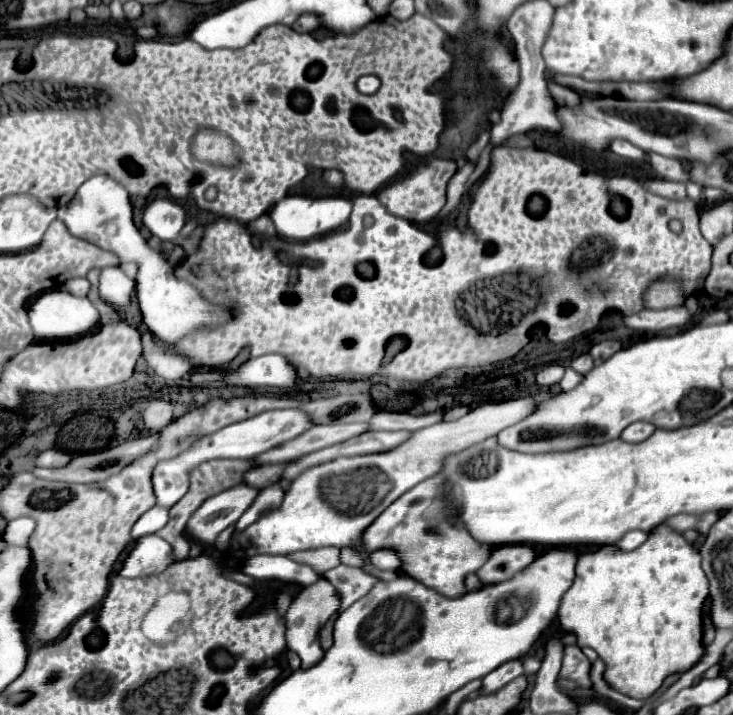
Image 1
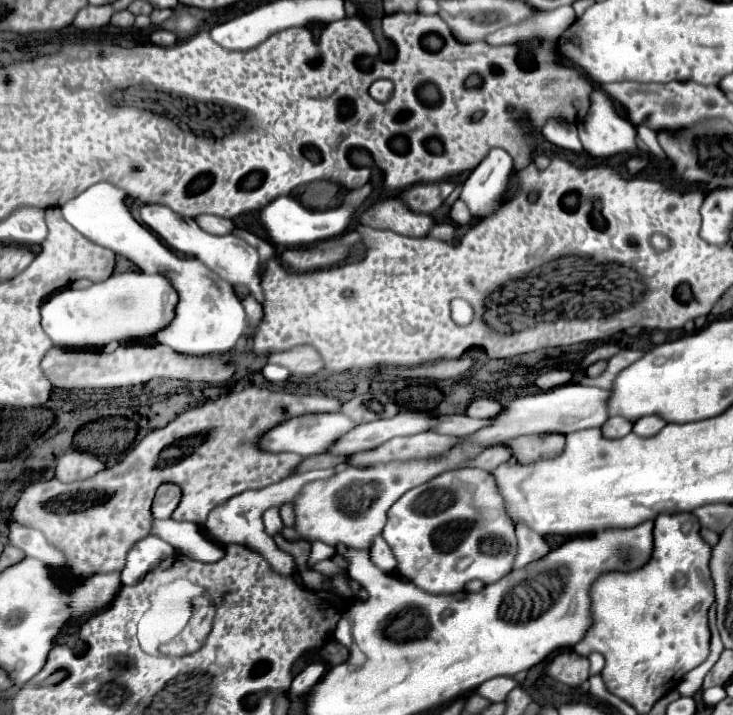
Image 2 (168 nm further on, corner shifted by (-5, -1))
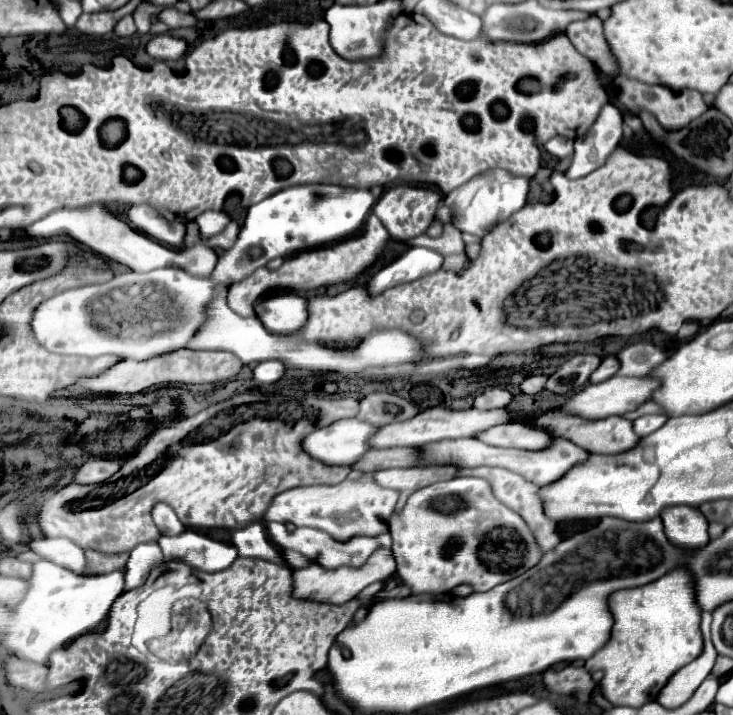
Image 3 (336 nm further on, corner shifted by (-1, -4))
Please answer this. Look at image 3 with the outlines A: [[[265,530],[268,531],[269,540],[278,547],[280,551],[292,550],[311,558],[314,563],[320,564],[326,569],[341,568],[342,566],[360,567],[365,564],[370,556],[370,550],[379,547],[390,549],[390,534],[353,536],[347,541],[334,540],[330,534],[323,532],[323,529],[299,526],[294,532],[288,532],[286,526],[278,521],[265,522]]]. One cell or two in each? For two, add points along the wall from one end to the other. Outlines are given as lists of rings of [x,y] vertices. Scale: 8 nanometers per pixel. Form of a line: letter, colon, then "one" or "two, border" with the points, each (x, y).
A: one

